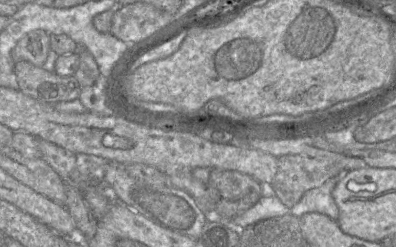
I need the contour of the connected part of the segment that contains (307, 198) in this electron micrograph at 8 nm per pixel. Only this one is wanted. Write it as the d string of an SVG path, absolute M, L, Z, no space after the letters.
M339 174L326 181L323 185L308 190L291 209L290 213L301 217L306 213L318 212L337 221L339 217L338 206L332 192L344 174Z

